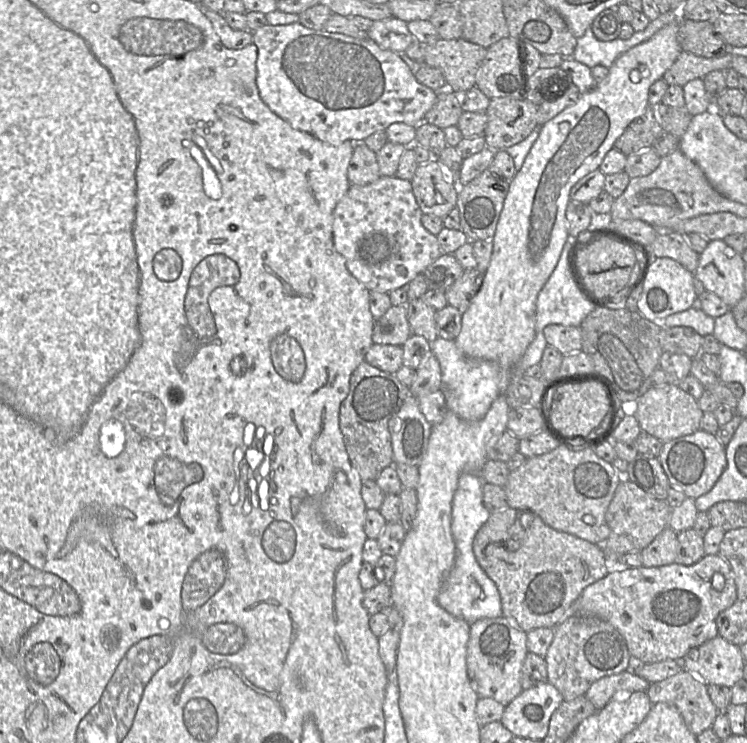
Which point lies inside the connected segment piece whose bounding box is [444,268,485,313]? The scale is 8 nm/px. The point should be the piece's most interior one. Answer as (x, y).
(460, 294)

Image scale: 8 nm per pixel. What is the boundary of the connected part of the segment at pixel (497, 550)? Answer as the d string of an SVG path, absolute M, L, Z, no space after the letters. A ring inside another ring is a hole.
M510 507L491 513L489 519L476 533L472 549L478 564L499 591L502 616L513 627L526 633L537 628L557 626L568 617L568 610L582 591L610 571L610 561L599 545L555 530L531 512Z

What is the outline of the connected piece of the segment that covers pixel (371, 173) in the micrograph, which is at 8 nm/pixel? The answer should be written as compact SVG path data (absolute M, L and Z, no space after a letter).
M364 142L356 143L348 166L350 185L364 186L381 177L376 153Z

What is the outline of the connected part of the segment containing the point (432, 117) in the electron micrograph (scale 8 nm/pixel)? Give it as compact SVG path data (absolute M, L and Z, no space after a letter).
M445 89L438 92L437 99L425 115L423 122L445 129L457 125L462 112L459 96Z

